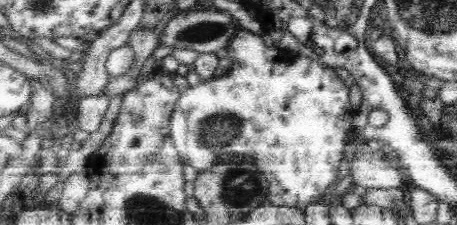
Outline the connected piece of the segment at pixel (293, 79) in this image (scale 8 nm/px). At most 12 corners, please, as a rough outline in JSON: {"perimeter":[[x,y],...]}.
{"perimeter":[[240,26],[230,71],[177,99],[199,171],[250,161],[267,199],[304,208],[351,139],[333,67]]}

